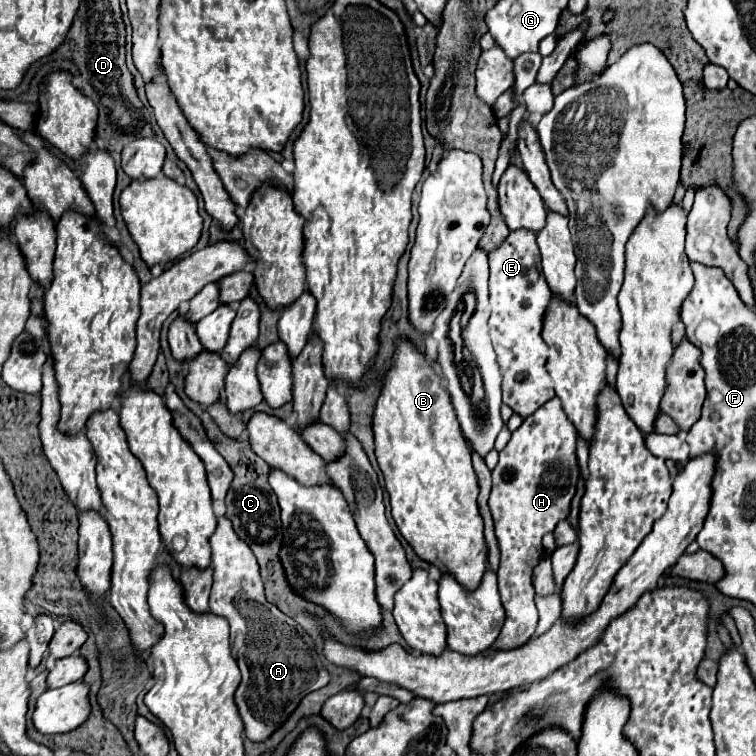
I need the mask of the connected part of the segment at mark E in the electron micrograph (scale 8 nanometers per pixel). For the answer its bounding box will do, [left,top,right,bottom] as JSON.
[489,228,555,418]

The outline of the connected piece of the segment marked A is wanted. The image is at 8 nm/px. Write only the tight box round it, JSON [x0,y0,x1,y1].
[209,516,329,742]

